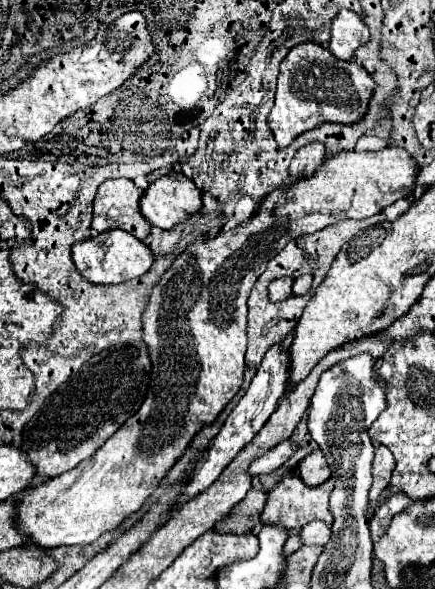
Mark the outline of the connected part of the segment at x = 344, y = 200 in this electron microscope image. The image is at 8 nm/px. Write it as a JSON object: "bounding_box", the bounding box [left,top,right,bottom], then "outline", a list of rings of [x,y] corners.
{"bounding_box":[17,145,419,549],"outline":[[[395,145],[371,153],[335,153],[335,157],[323,161],[313,177],[299,179],[295,185],[269,193],[249,221],[239,223],[235,229],[221,231],[209,241],[197,241],[191,249],[181,253],[151,291],[149,305],[143,313],[143,341],[151,353],[153,373],[139,413],[127,419],[123,429],[97,449],[95,457],[81,461],[75,469],[37,487],[29,485],[17,511],[17,529],[45,549],[85,545],[93,543],[103,533],[115,531],[129,515],[137,513],[161,479],[181,459],[191,439],[203,427],[211,425],[241,389],[247,347],[247,297],[259,275],[265,271],[267,261],[299,235],[315,233],[343,219],[373,217],[395,201],[409,197],[417,185],[417,173],[419,163],[403,147]]]}

